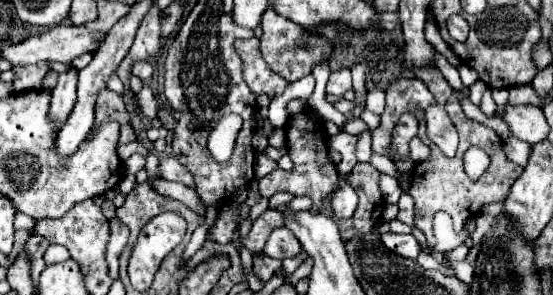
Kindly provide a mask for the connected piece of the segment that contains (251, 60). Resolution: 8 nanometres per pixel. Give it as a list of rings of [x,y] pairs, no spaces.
[[[251,38],[251,40],[237,40],[235,48],[243,60],[243,78],[247,80],[247,84],[251,86],[251,90],[259,96],[259,94],[269,94],[269,96],[277,96],[285,90],[287,80],[279,78],[279,74],[275,74],[267,62],[261,56],[259,50],[259,40]]]

